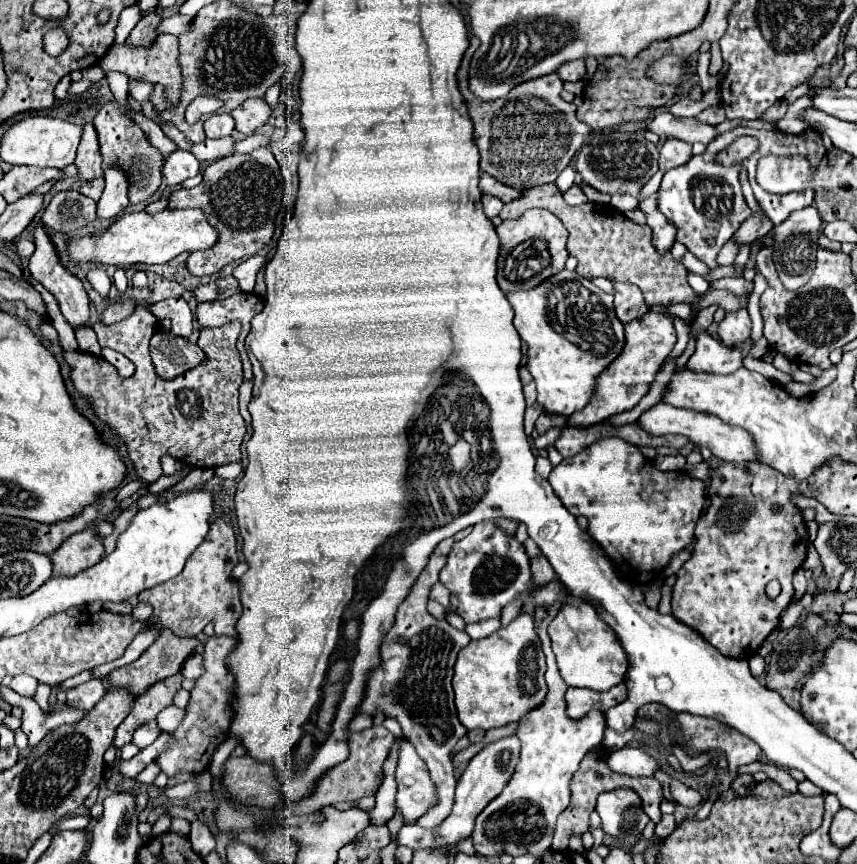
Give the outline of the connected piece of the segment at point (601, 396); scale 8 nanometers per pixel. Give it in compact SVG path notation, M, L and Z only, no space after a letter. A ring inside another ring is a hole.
M649 311L641 319L635 319L625 325L625 345L623 351L617 355L615 361L609 363L609 367L597 377L593 395L589 403L577 411L577 415L569 415L569 425L593 425L605 421L609 415L629 411L633 409L641 397L649 391L655 373L659 371L661 363L669 357L669 353L675 347L675 329L671 323L671 317L665 313Z

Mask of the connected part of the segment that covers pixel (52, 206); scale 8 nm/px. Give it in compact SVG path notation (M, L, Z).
M79 191L57 193L41 215L45 227L61 233L73 233L97 217L97 203Z

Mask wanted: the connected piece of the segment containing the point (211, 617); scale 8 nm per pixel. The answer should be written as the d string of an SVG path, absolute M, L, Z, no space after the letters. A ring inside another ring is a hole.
M227 515L217 517L209 533L205 537L205 543L201 543L191 557L187 559L183 571L173 577L171 581L165 581L157 585L151 591L139 593L139 601L149 603L153 607L153 619L149 621L149 627L143 629L141 633L135 635L131 645L127 647L125 655L119 657L117 661L99 665L93 669L95 677L101 679L103 675L109 675L113 669L123 667L133 663L135 659L141 657L141 653L161 635L161 631L171 629L177 637L189 637L189 635L199 635L203 627L213 621L215 623L215 635L229 635L237 637L237 619L241 617L241 583L233 579L231 571L239 563L237 557L237 541L235 541L235 531L231 525L231 519Z

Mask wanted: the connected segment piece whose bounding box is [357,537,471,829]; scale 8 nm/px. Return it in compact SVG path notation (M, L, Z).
M449 537L435 547L427 567L421 571L417 581L413 583L413 589L399 605L397 619L393 627L383 635L379 647L381 663L369 673L363 701L357 707L357 713L365 713L373 717L377 711L381 711L385 717L397 719L403 729L403 735L407 739L413 739L417 753L425 761L431 781L437 787L435 789L437 803L429 807L429 811L415 821L415 825L425 829L439 827L447 819L449 811L453 809L457 779L451 765L451 751L455 743L467 733L467 729L461 727L461 721L457 719L451 677L453 677L453 665L459 649L463 649L471 639L465 631L457 631L447 621L439 621L427 611L429 589L439 579L439 571L445 565L453 541L455 539Z

